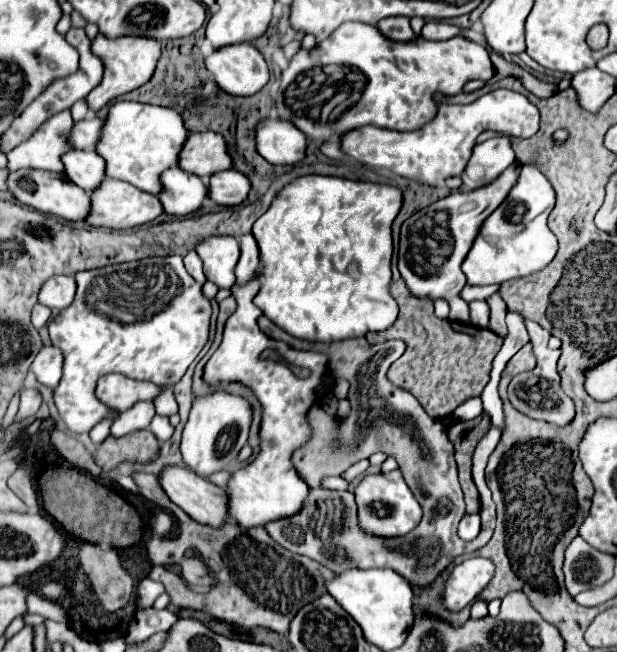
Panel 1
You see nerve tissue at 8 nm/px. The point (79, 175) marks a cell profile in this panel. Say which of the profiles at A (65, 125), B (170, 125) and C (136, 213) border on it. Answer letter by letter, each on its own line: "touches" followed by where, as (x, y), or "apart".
A: touches (62, 160)
B: touches (103, 161)
C: touches (98, 186)

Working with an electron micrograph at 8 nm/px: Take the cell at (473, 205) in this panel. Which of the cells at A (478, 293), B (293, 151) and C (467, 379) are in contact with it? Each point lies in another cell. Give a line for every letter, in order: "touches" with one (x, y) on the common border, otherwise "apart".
A: touches (461, 297)
B: apart
C: touches (408, 288)

